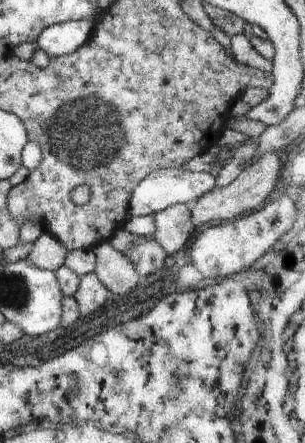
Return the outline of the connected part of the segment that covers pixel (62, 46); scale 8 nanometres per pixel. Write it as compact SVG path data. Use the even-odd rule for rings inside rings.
M82 20L49 26L42 30L42 34L38 37L38 46L54 58L68 56L86 44L94 25L95 21Z

